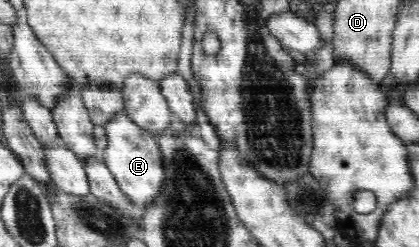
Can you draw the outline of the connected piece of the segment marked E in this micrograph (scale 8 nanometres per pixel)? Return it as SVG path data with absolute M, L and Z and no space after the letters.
M125 111L116 113L103 125L107 136L102 161L117 180L120 190L138 207L154 204L164 186L164 165L156 135L138 126Z

